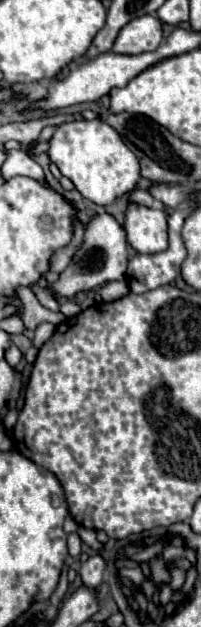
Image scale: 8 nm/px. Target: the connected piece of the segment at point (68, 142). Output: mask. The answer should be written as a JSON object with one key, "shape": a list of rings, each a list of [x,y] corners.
{"shape":[[[74,120],[60,124],[50,138],[48,156],[60,168],[60,172],[72,180],[84,198],[100,206],[112,204],[116,198],[132,192],[140,180],[136,156],[122,142],[120,134],[116,134],[116,130],[104,120]]]}

